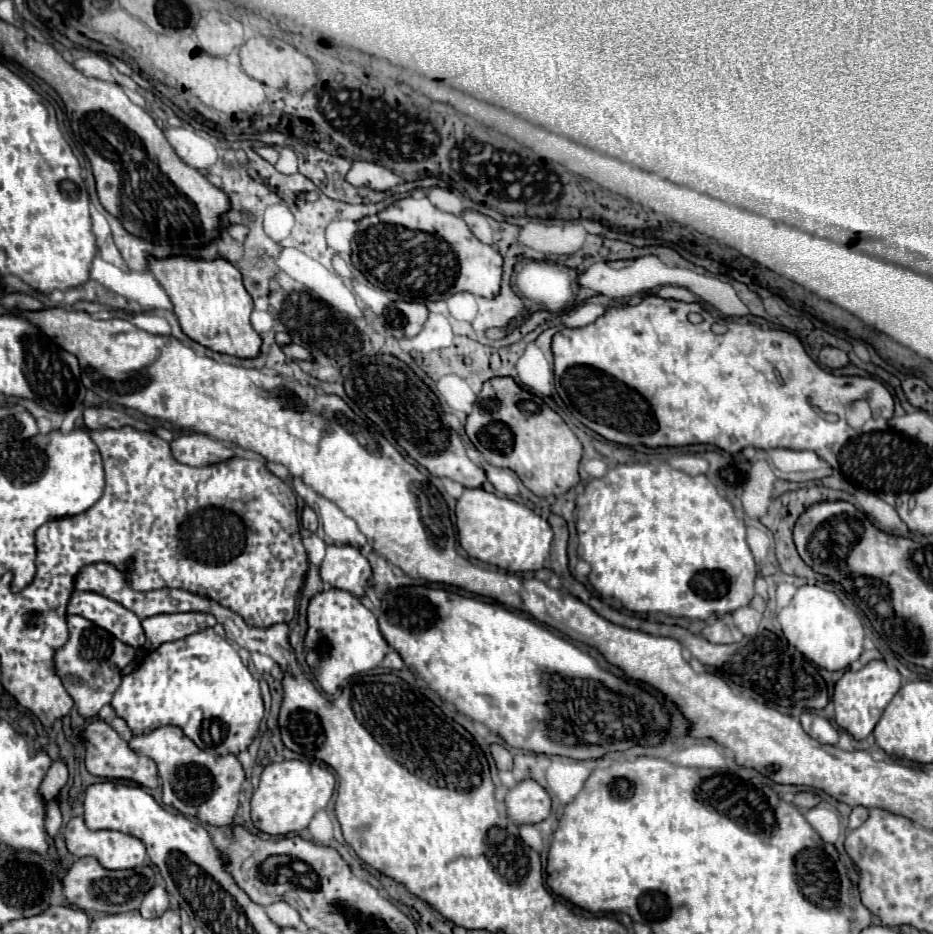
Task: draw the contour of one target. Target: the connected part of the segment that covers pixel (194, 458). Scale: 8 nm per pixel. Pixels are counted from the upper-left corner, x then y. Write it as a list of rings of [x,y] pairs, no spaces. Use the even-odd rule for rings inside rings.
[[[180,434],[170,448],[174,458],[188,466],[210,466],[236,456],[230,446],[206,434]]]

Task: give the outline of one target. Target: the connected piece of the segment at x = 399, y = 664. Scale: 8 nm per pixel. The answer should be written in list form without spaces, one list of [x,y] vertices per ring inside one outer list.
[[[390,650],[386,654],[386,658],[382,660],[382,666],[384,668],[392,668],[392,670],[400,670],[400,668],[404,668],[404,660],[400,658],[400,654],[396,650]]]

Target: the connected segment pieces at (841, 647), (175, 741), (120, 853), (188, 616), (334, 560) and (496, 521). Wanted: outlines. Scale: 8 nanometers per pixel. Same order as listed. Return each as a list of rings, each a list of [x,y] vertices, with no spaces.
[[[802,586],[798,588],[792,602],[780,610],[778,622],[786,640],[802,652],[808,660],[816,662],[826,670],[844,670],[862,654],[864,644],[864,628],[860,618],[842,604],[842,600],[828,590],[818,586]]]
[[[162,726],[146,736],[134,736],[130,748],[152,758],[164,788],[164,804],[174,806],[186,816],[196,816],[212,826],[230,826],[238,810],[238,794],[244,782],[244,770],[234,754],[214,756],[200,750],[178,726]]]
[[[80,816],[72,818],[66,824],[64,838],[66,838],[66,846],[68,846],[70,854],[74,854],[76,858],[94,856],[108,870],[128,870],[128,868],[136,868],[136,866],[142,866],[142,864],[148,862],[146,848],[144,848],[144,844],[138,838],[134,838],[130,834],[114,832],[114,830],[96,830],[94,832],[90,828],[86,828],[86,824],[84,824],[84,820]]]
[[[178,612],[178,614],[156,614],[142,620],[146,632],[146,650],[156,650],[164,642],[186,638],[194,632],[212,628],[216,618],[206,612]]]
[[[328,546],[320,566],[320,576],[332,588],[346,590],[358,598],[366,594],[372,580],[372,568],[366,556],[354,546]]]
[[[464,488],[456,502],[456,528],[460,546],[472,558],[494,564],[508,572],[540,570],[550,552],[552,530],[546,520],[514,500],[498,498],[482,488]]]

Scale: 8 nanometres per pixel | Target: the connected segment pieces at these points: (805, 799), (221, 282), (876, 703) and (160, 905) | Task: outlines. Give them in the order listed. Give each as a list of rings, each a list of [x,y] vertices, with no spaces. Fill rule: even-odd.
[[[800,792],[800,794],[796,794],[794,804],[798,808],[814,808],[814,806],[820,804],[820,796],[818,794],[812,794],[812,792]]]
[[[168,256],[164,260],[160,258],[148,258],[148,268],[154,274],[154,278],[162,284],[166,294],[170,296],[174,304],[174,314],[178,316],[178,322],[182,326],[182,332],[192,338],[194,342],[222,354],[238,356],[238,358],[256,358],[262,346],[262,338],[250,324],[250,312],[252,312],[252,298],[246,292],[242,284],[242,274],[236,266],[232,266],[224,258],[216,260],[202,260],[202,258],[188,258],[188,256]]]
[[[872,660],[858,672],[846,670],[844,676],[836,682],[832,694],[836,724],[842,730],[848,730],[856,740],[864,740],[874,730],[884,708],[898,690],[900,690],[900,674],[896,668],[890,668],[884,660]]]
[[[156,884],[144,898],[142,906],[140,906],[140,914],[144,918],[156,918],[156,916],[162,916],[166,910],[168,910],[168,894],[166,894],[166,888],[162,884]]]

